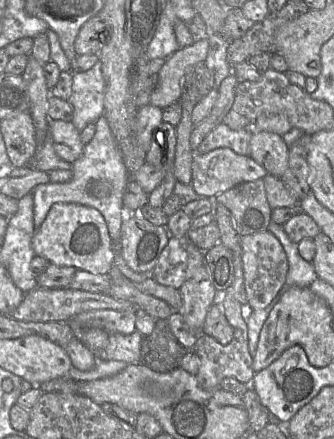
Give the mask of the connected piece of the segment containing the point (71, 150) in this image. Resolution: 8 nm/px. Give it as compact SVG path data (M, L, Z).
M50 121L49 137L57 155L71 164L84 151L85 146L81 141L80 132L71 121Z

